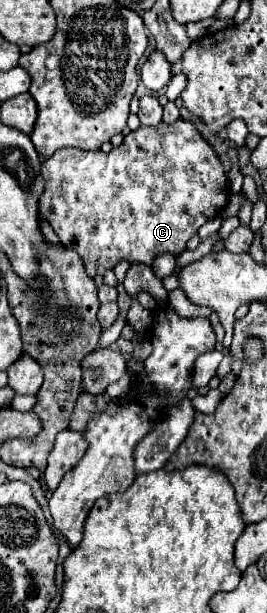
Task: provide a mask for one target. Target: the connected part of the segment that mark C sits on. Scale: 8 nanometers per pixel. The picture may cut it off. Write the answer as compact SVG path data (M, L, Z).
M179 119L175 123L159 123L155 127L139 127L137 131L131 131L123 143L115 149L111 149L107 155L103 151L83 151L83 149L59 149L53 157L45 159L43 165L41 165L41 177L45 181L45 189L39 197L39 213L51 223L53 231L57 233L59 241L65 245L65 247L71 247L79 253L79 257L83 259L85 263L85 269L91 277L95 275L103 275L105 269L109 267L115 267L119 261L129 261L131 265L133 263L143 263L143 265L153 265L153 261L163 255L163 253L173 253L173 255L179 255L181 251L185 251L185 243L197 235L199 227L203 223L207 223L209 219L215 219L217 215L221 215L221 211L225 209L227 201L229 201L229 191L227 191L227 177L225 177L225 169L223 169L223 163L219 159L219 155L213 151L213 147L203 139L203 135L197 131L197 127L191 123L191 121L185 121L185 119Z

